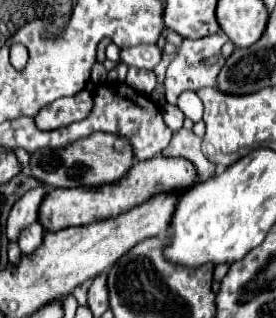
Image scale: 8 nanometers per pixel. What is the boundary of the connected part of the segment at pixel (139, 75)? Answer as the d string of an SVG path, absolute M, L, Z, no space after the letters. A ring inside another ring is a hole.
M129 68L127 72L127 80L125 80L127 86L131 86L133 90L137 92L143 92L143 94L151 94L157 86L157 80L155 80L155 74L151 70L139 70L139 68Z

